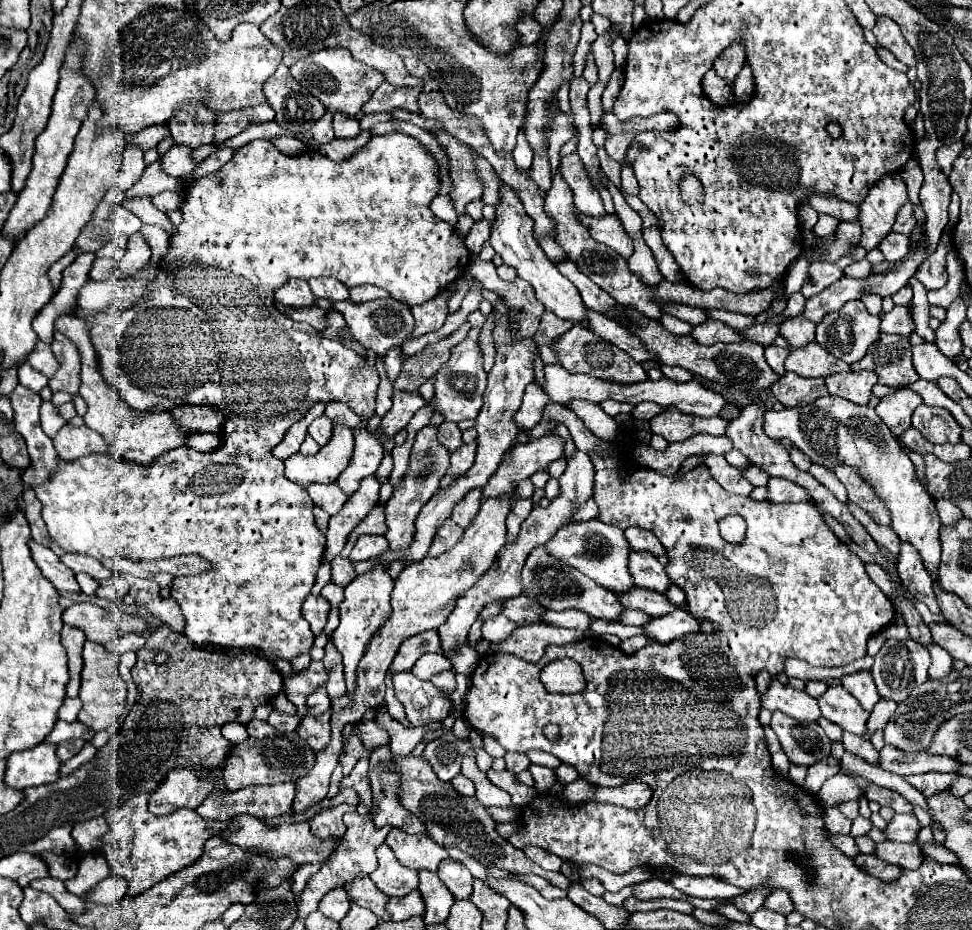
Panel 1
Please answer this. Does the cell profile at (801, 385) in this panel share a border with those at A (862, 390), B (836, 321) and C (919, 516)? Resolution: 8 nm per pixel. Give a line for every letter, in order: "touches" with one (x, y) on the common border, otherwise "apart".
A: touches (825, 386)
B: apart
C: touches (806, 404)

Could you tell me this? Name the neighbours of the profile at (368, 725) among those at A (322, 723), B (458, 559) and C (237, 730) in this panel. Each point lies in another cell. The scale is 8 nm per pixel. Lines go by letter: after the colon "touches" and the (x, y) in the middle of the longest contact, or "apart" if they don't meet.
A: apart
B: touches (364, 714)
C: apart

